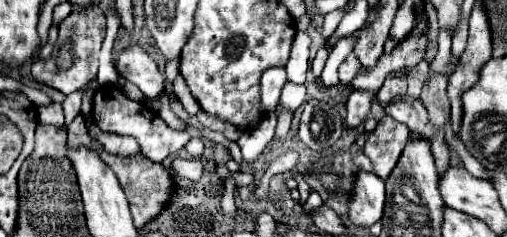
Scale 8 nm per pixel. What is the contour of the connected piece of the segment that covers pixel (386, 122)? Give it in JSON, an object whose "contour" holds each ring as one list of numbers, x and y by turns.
{"contour":[[382,116,376,130,370,132,364,144,364,154,370,158,374,166,374,174,380,176,382,180,388,178,390,170,394,168,394,162,402,154,406,132,408,126,394,120,392,116]]}

